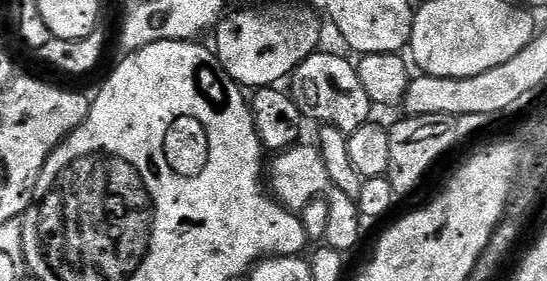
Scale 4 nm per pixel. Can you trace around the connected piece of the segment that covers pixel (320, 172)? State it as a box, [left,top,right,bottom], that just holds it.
[267,146,363,254]

